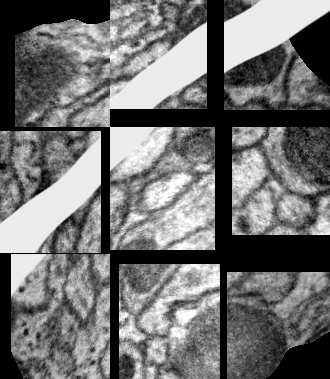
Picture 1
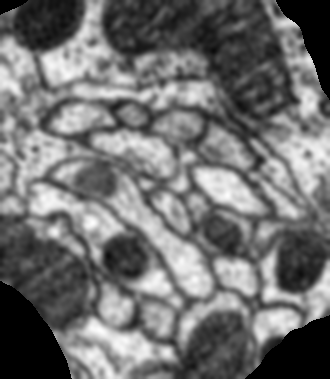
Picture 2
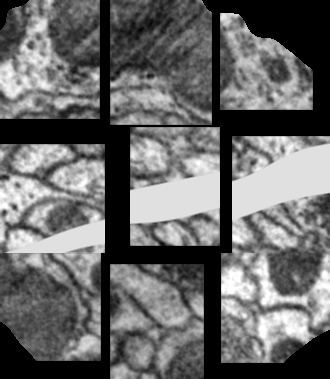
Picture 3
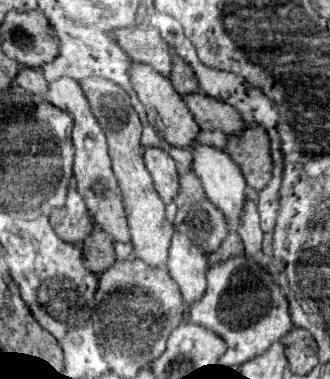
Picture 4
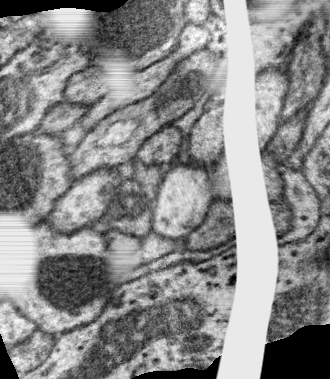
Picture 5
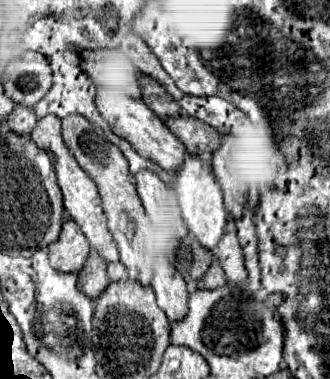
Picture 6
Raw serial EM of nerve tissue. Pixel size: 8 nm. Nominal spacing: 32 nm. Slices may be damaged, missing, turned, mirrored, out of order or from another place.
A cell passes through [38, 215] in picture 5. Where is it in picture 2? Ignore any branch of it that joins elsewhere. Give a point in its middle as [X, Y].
[216, 337]

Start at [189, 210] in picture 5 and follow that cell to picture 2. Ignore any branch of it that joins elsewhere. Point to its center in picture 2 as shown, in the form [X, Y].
[225, 187]

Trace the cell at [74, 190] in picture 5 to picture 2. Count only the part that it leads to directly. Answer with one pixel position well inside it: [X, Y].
[232, 271]

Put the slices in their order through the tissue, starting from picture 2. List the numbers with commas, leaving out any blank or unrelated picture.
2, 3, 4, 1, 6, 5

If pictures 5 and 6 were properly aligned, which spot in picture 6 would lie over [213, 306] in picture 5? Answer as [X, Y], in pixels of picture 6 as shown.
[308, 191]

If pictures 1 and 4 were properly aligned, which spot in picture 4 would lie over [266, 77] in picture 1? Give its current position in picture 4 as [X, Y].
[220, 307]

